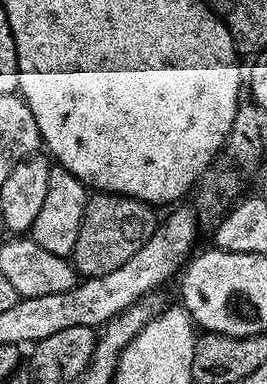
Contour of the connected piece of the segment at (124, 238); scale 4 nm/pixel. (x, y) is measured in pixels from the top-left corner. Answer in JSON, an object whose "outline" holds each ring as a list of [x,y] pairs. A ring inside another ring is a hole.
{"outline":[[[96,192],[85,207],[85,215],[81,219],[81,231],[77,235],[77,243],[69,258],[75,266],[80,278],[109,275],[109,271],[117,271],[121,263],[133,259],[137,251],[153,235],[157,224],[156,210],[146,201],[138,201],[135,197],[123,197],[120,193]]]}

